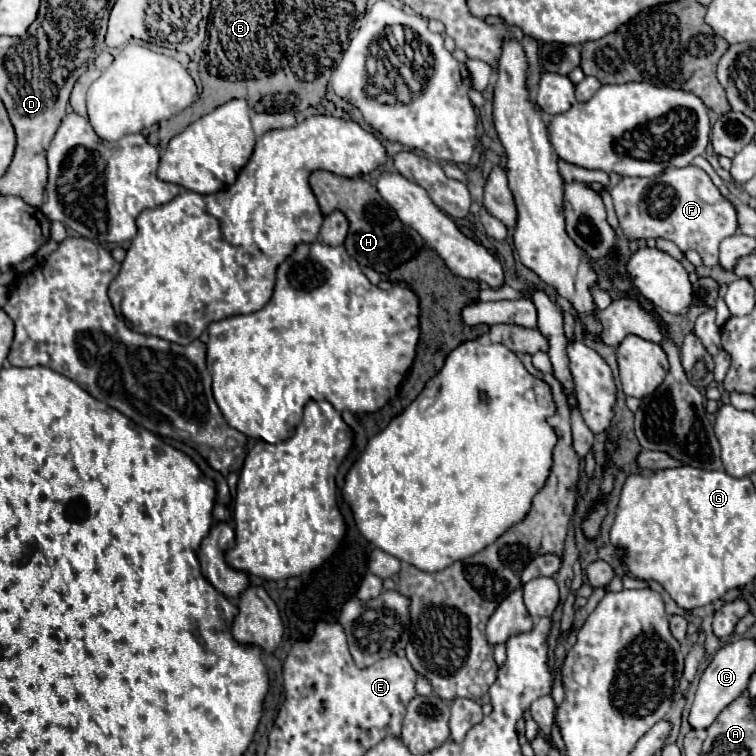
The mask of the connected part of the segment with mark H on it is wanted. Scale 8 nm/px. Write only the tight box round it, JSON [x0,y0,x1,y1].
[310,170,426,274]

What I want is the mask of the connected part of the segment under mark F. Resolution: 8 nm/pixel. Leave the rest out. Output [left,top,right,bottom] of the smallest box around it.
[612,166,738,266]

